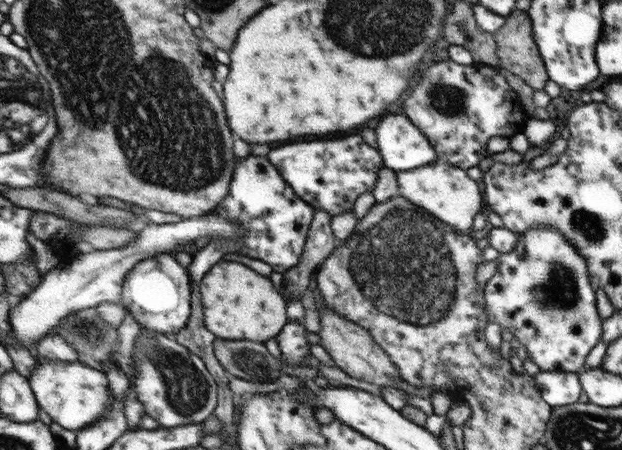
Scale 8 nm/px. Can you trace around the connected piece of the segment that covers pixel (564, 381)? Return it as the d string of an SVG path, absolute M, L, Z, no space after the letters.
M539 372L533 375L540 397L552 408L568 406L583 397L580 381L575 372Z

